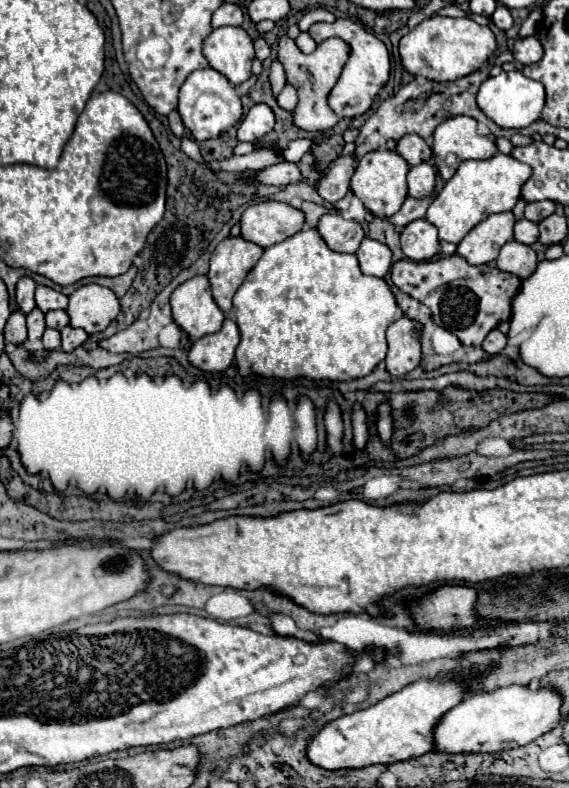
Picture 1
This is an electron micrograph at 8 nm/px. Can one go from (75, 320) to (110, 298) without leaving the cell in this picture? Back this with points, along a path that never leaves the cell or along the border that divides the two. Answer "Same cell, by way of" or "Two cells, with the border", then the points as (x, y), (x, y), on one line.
Same cell, by way of (77, 313)

